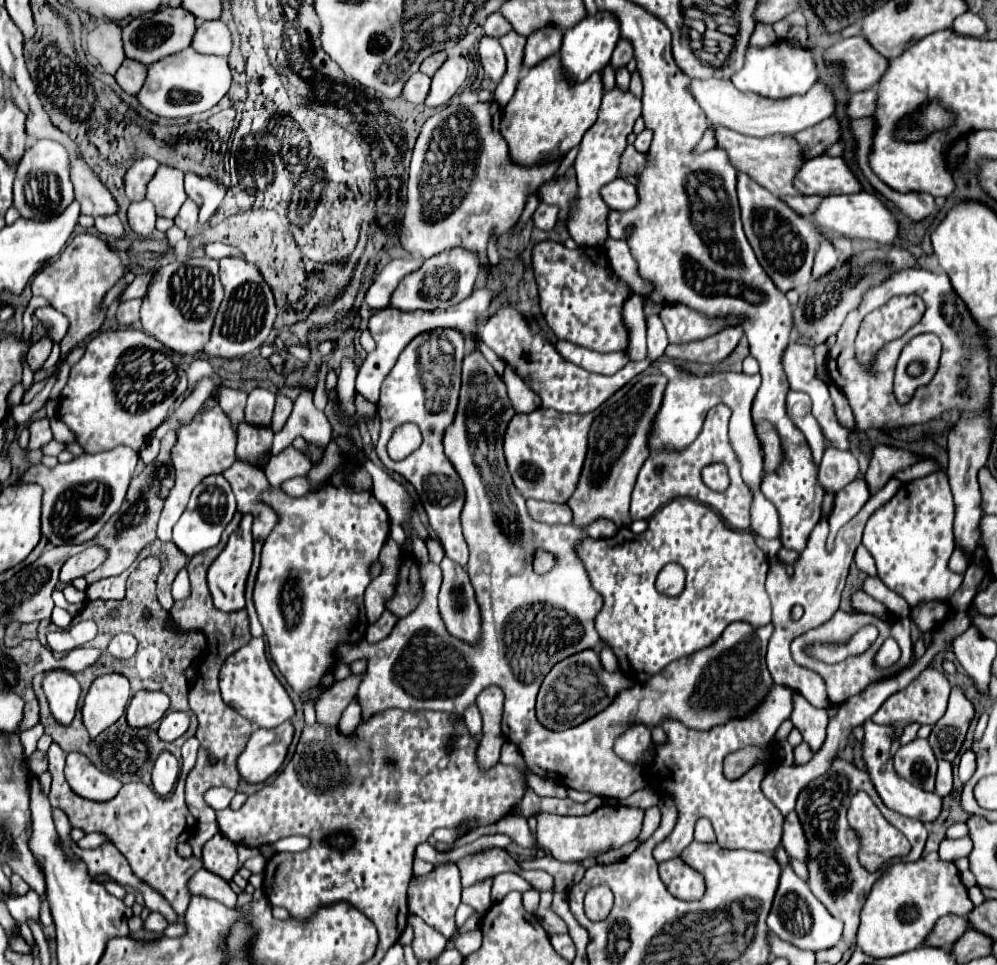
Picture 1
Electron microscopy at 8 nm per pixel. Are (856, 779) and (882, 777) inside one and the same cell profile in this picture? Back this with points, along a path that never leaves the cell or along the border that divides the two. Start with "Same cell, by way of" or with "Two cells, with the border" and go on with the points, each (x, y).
Two cells, with the border (867, 771), (872, 778), (872, 783), (875, 785), (878, 795), (880, 795), (888, 809), (925, 824)

